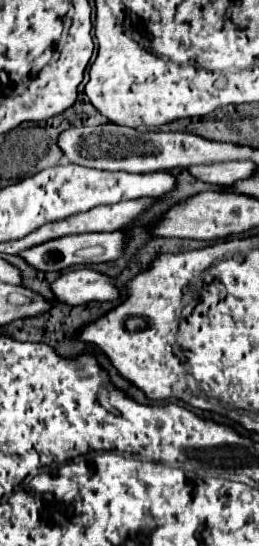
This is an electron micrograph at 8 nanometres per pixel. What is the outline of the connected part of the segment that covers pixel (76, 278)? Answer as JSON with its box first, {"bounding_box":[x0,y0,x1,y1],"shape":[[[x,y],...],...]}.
{"bounding_box":[51,267,119,305],"shape":[[[87,267],[61,273],[51,283],[51,291],[53,291],[55,301],[65,303],[65,305],[113,301],[119,297],[119,289],[113,285],[113,279]]]}

